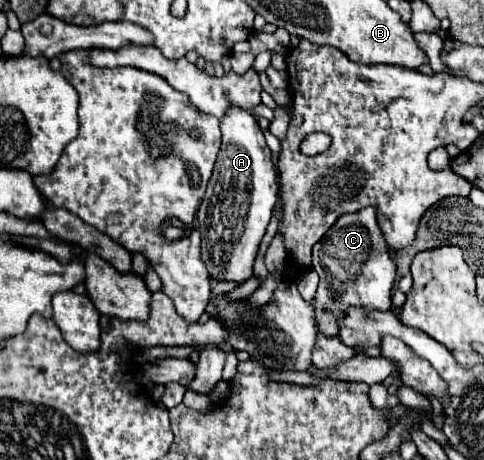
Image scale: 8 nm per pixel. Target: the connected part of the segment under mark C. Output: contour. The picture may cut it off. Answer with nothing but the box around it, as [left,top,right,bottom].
[311,208,395,336]

